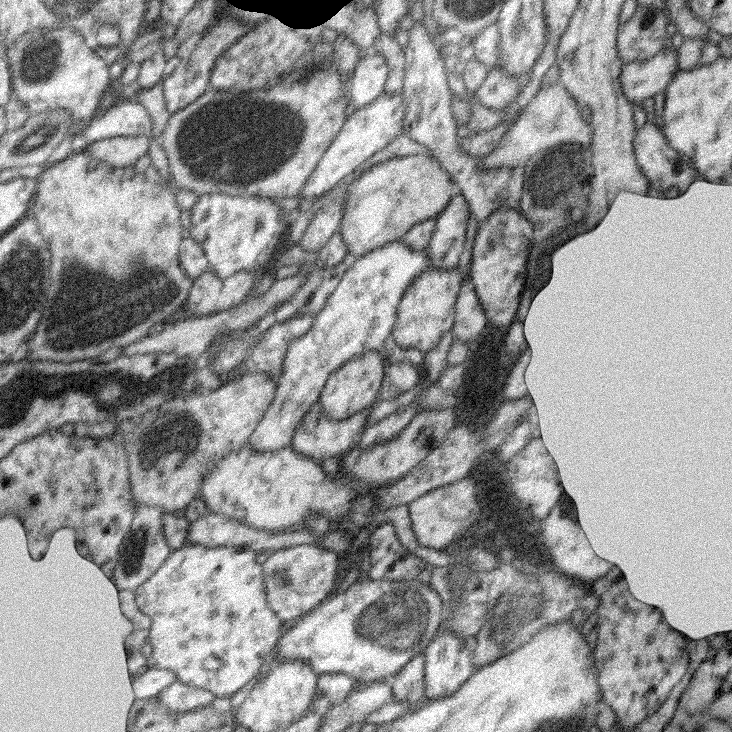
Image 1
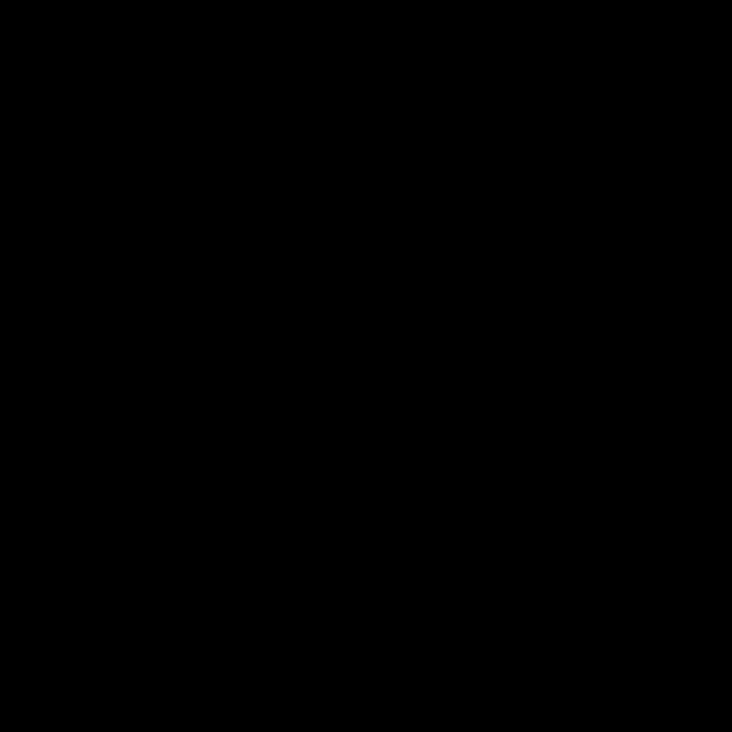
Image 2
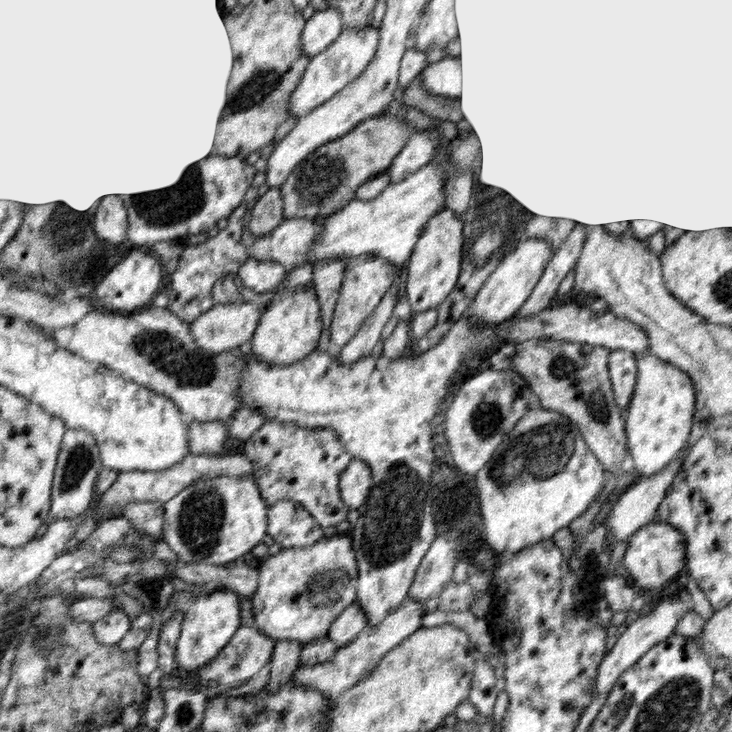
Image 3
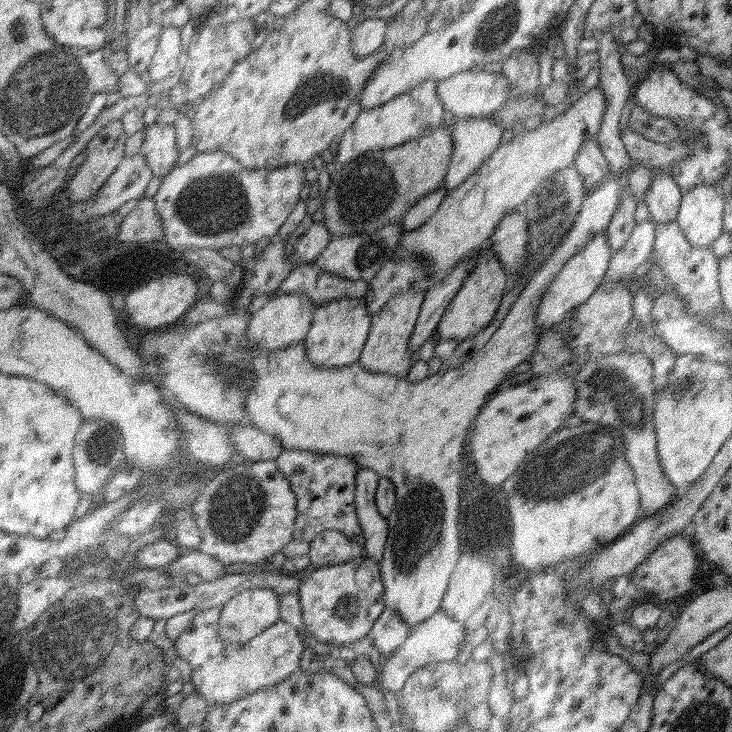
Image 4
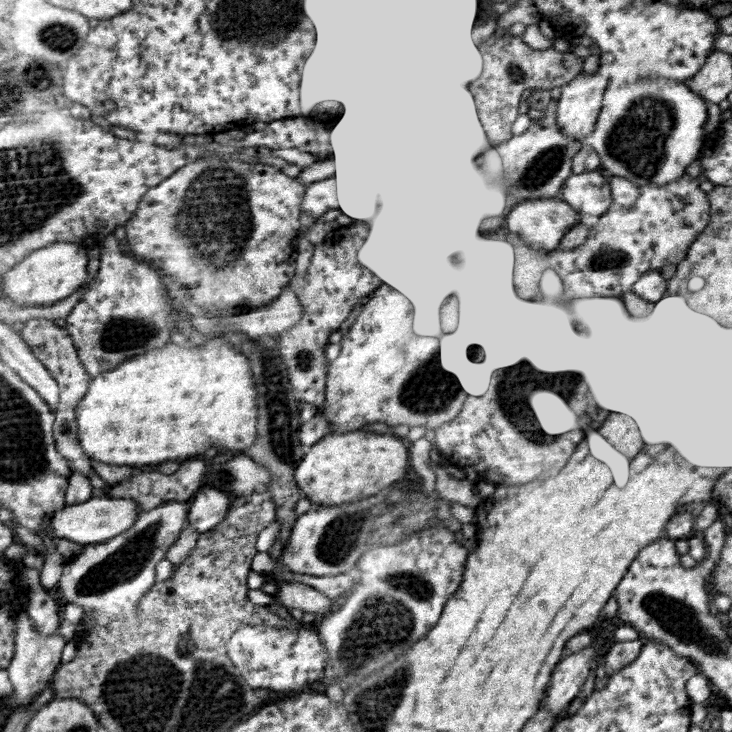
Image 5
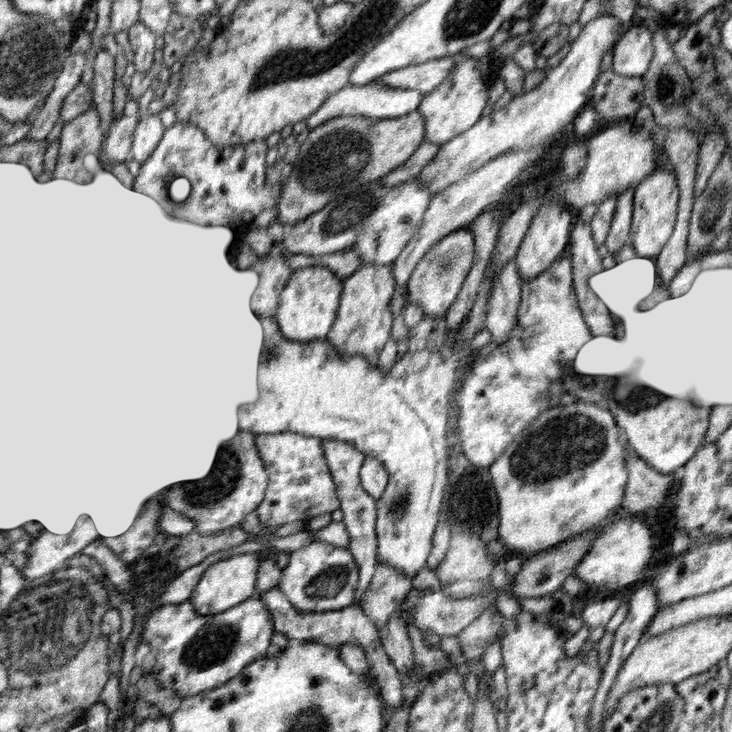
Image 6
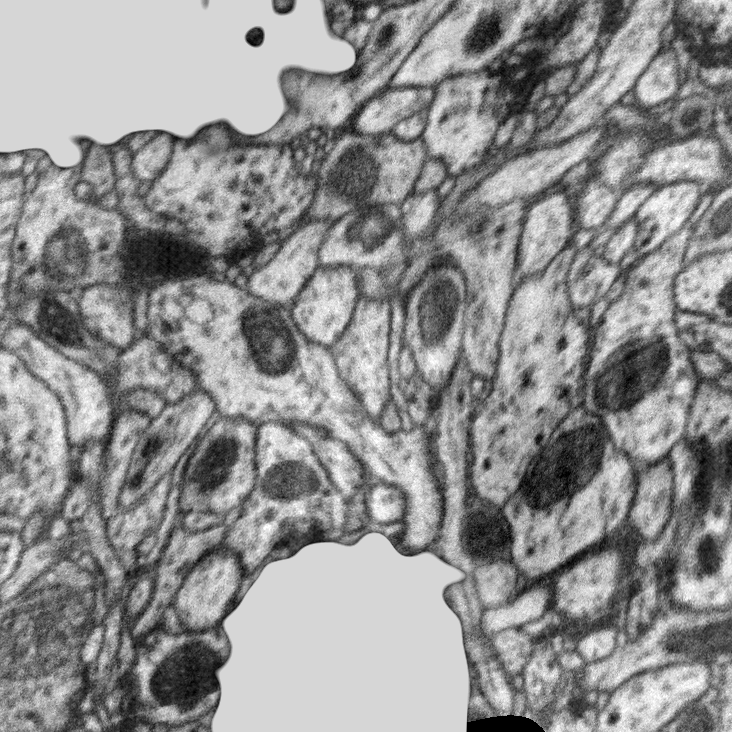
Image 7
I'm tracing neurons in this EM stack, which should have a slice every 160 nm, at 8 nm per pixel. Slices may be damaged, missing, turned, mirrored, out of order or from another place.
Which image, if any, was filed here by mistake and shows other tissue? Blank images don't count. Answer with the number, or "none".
5

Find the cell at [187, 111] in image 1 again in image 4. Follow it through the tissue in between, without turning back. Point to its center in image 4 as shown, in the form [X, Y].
[282, 103]

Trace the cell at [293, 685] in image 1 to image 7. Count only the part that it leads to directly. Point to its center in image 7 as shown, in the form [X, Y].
[208, 590]

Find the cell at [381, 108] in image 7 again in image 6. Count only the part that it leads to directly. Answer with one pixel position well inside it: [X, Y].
[426, 77]

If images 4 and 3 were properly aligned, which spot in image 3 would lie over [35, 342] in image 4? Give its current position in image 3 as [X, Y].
[9, 346]

